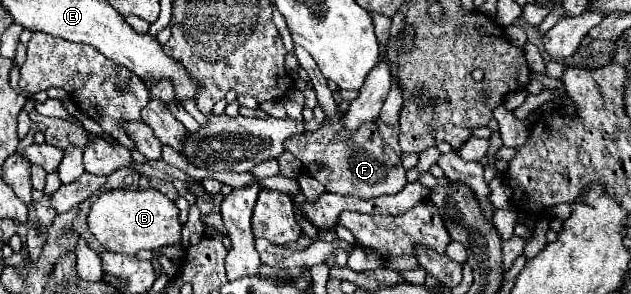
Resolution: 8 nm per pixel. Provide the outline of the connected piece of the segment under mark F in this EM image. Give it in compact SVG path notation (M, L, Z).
M295 45L295 55L311 79L311 85L317 93L317 101L327 117L327 123L323 127L319 127L315 133L294 135L285 141L283 143L285 151L293 153L293 157L299 159L305 169L309 165L319 165L321 169L311 171L311 177L317 179L329 193L351 195L351 197L359 197L359 199L371 199L371 197L379 197L379 195L399 193L407 185L405 169L401 165L401 157L379 135L377 123L367 121L367 125L359 127L355 133L347 133L347 129L343 129L343 113L337 109L333 93L327 87L327 79L323 77L323 73L319 73L313 57L299 45Z

